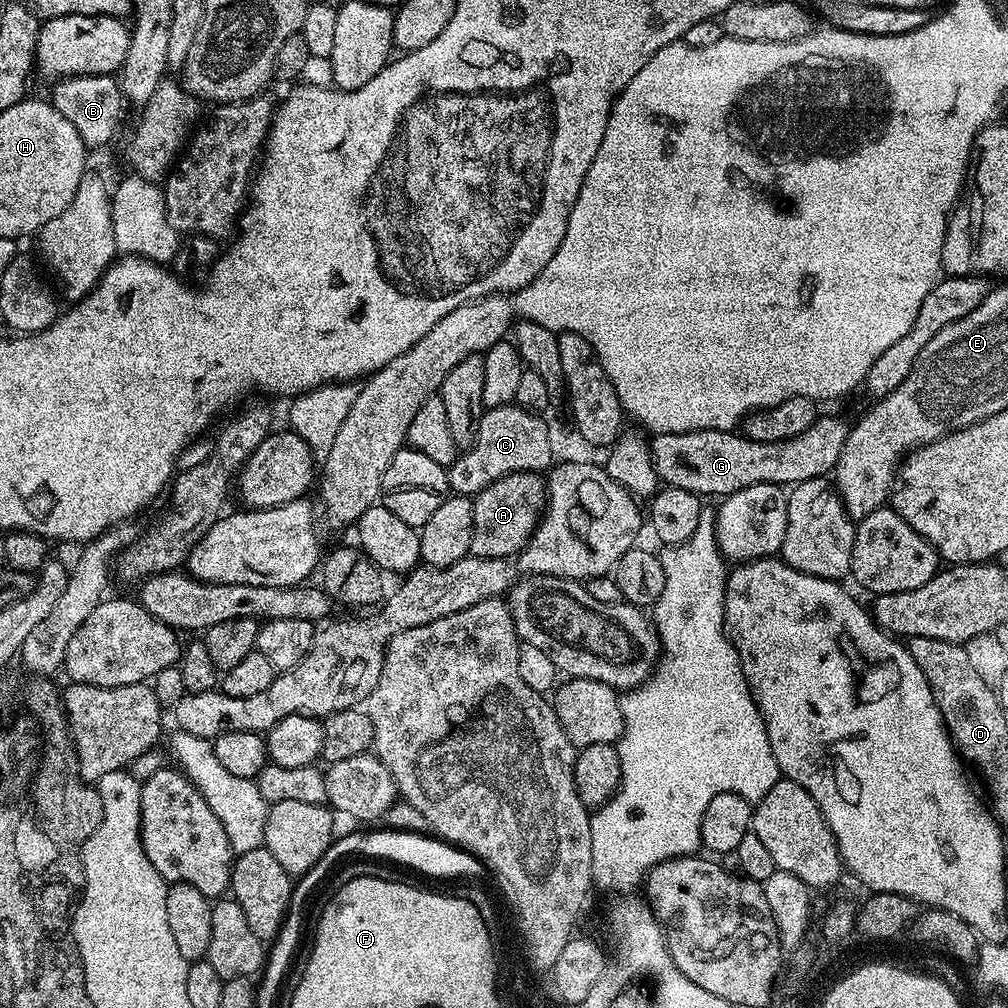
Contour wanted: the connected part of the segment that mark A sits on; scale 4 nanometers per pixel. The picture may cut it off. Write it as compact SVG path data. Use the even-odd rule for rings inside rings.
M511 472L477 492L472 500L474 526L470 538L471 555L481 556L484 560L515 557L536 533L547 502L548 485L539 472Z

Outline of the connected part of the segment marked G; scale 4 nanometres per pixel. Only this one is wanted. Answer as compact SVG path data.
M820 414L802 434L782 442L749 440L739 431L723 428L656 434L650 440L652 461L657 477L667 487L690 490L701 498L723 498L755 484L795 486L810 478L827 477L835 469L842 446L846 446L849 427L849 421L840 416Z

